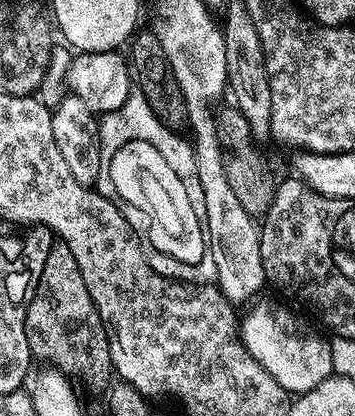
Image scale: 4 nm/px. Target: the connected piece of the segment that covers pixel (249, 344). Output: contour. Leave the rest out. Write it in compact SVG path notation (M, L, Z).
M259 298L250 305L247 317L241 320L243 347L289 394L302 394L313 390L322 380L332 375L330 343L322 340L307 324L302 324L293 313L271 300Z

